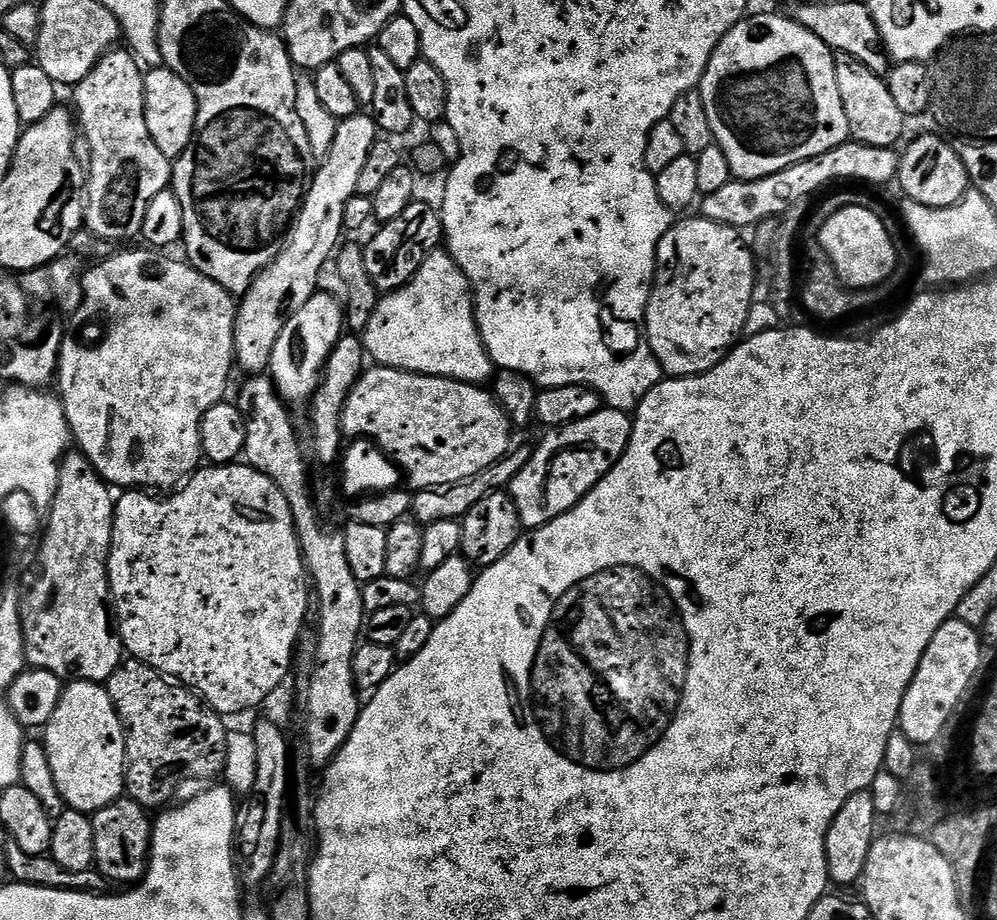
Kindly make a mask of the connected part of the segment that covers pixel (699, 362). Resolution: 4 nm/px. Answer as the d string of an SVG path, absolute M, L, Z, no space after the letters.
M697 218L677 219L662 238L656 255L656 278L644 315L644 330L650 350L669 377L703 376L722 363L744 336L746 314L750 314L757 299L756 260L740 236L743 235L735 228Z

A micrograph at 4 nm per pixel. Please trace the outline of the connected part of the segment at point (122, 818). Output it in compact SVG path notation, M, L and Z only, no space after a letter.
M131 798L115 800L110 806L91 813L94 826L94 868L108 882L117 880L120 886L132 886L148 872L148 853L152 850L152 825L149 813Z

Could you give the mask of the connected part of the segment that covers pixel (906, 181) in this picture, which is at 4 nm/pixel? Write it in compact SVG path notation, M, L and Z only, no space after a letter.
M920 136L907 141L908 149L899 153L900 170L898 185L907 199L931 208L954 206L970 190L970 181L962 158L958 158L955 147L940 136Z

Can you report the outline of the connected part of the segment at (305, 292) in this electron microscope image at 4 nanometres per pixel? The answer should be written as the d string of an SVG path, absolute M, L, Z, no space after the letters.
M367 111L355 112L350 118L337 123L334 146L330 146L315 169L308 193L304 195L304 202L287 233L283 250L270 266L257 274L236 309L234 360L239 371L241 368L248 372L244 374L264 374L269 371L274 342L278 342L278 334L282 334L284 329L284 307L289 304L289 309L295 310L306 306L306 302L310 302L310 298L318 291L319 284L316 283L320 280L320 267L333 259L341 243L340 232L345 231L346 202L356 195L358 174L362 174L366 157L370 155L370 146L374 146L376 139L376 120Z

